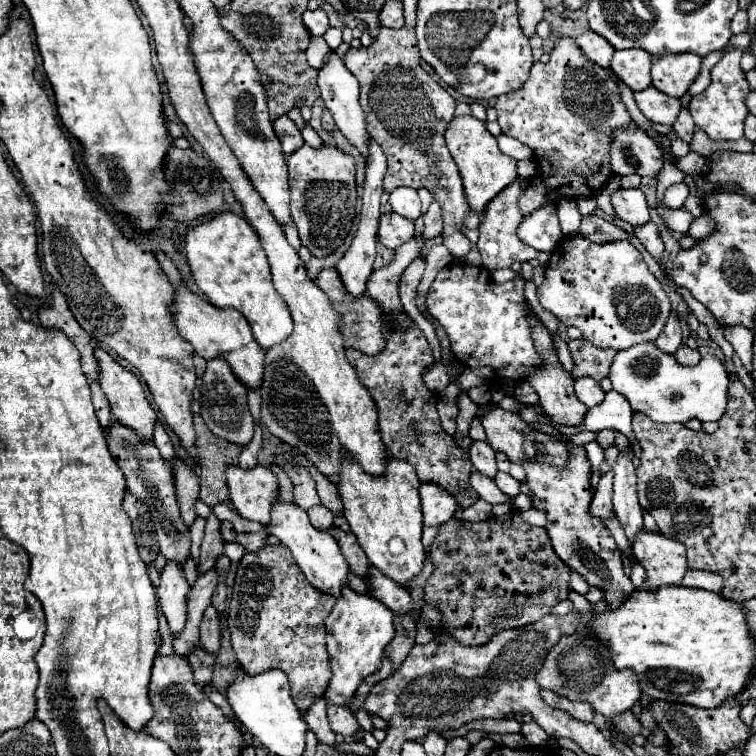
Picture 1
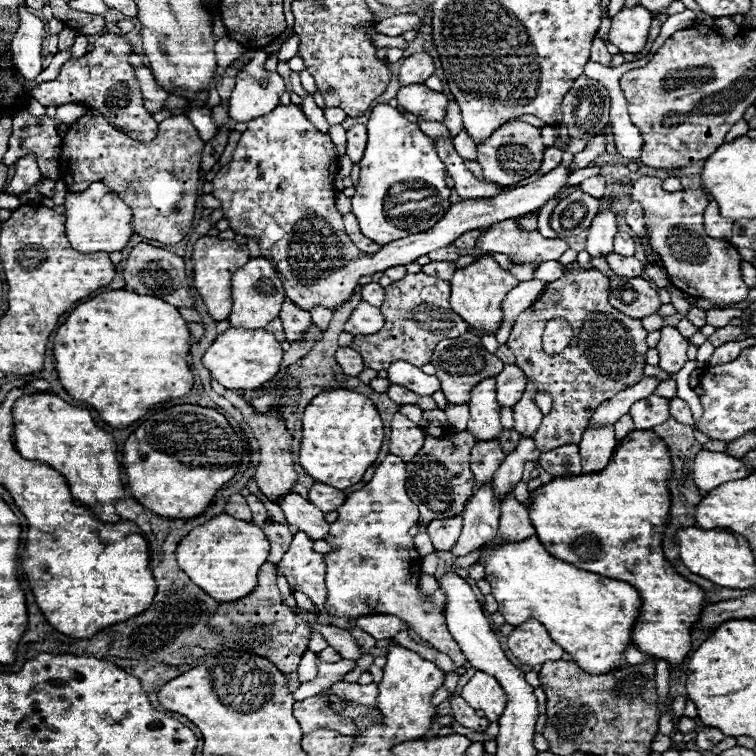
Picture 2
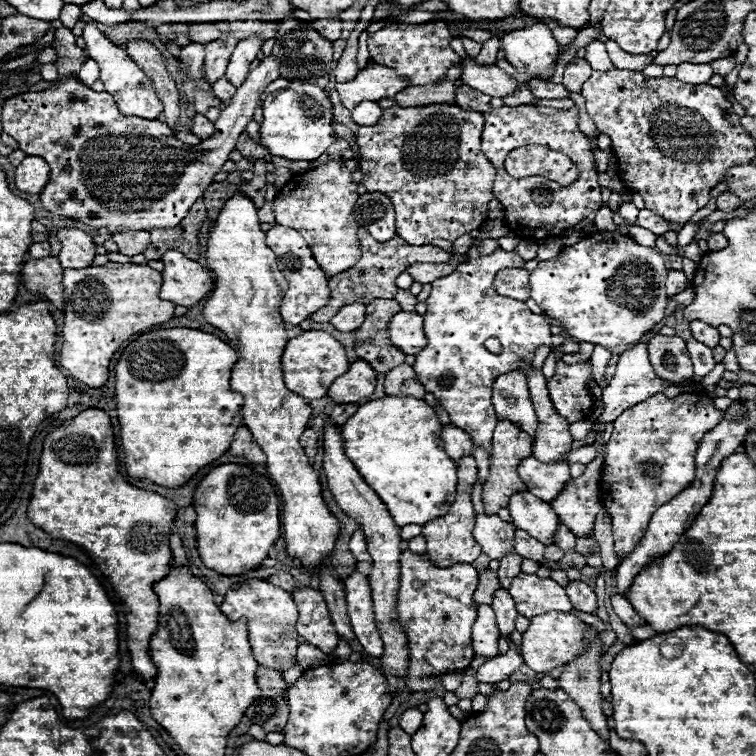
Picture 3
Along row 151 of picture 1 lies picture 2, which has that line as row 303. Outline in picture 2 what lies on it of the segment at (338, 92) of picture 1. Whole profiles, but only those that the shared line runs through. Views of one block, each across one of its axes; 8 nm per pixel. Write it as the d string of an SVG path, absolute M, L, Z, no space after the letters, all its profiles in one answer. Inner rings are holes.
M360 300L358 306L352 310L348 322L344 324L344 332L352 334L352 336L358 336L358 334L368 336L372 332L378 332L382 326L384 326L384 316L382 316L380 308L370 306L368 302Z

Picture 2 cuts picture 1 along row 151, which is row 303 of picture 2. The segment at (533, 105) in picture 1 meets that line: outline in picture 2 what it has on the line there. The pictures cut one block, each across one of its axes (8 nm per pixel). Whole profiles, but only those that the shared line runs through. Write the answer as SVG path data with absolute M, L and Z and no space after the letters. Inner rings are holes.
M578 262L566 264L566 270L568 272L558 280L548 282L540 300L518 316L506 342L528 380L532 380L540 392L552 396L552 410L542 418L542 424L534 434L540 452L560 448L560 444L578 444L598 404L612 398L620 388L636 384L646 366L644 352L648 350L648 332L638 318L630 318L610 306L608 278L596 268L578 268ZM556 316L568 320L574 336L566 350L550 356L542 350L542 332L544 324Z

